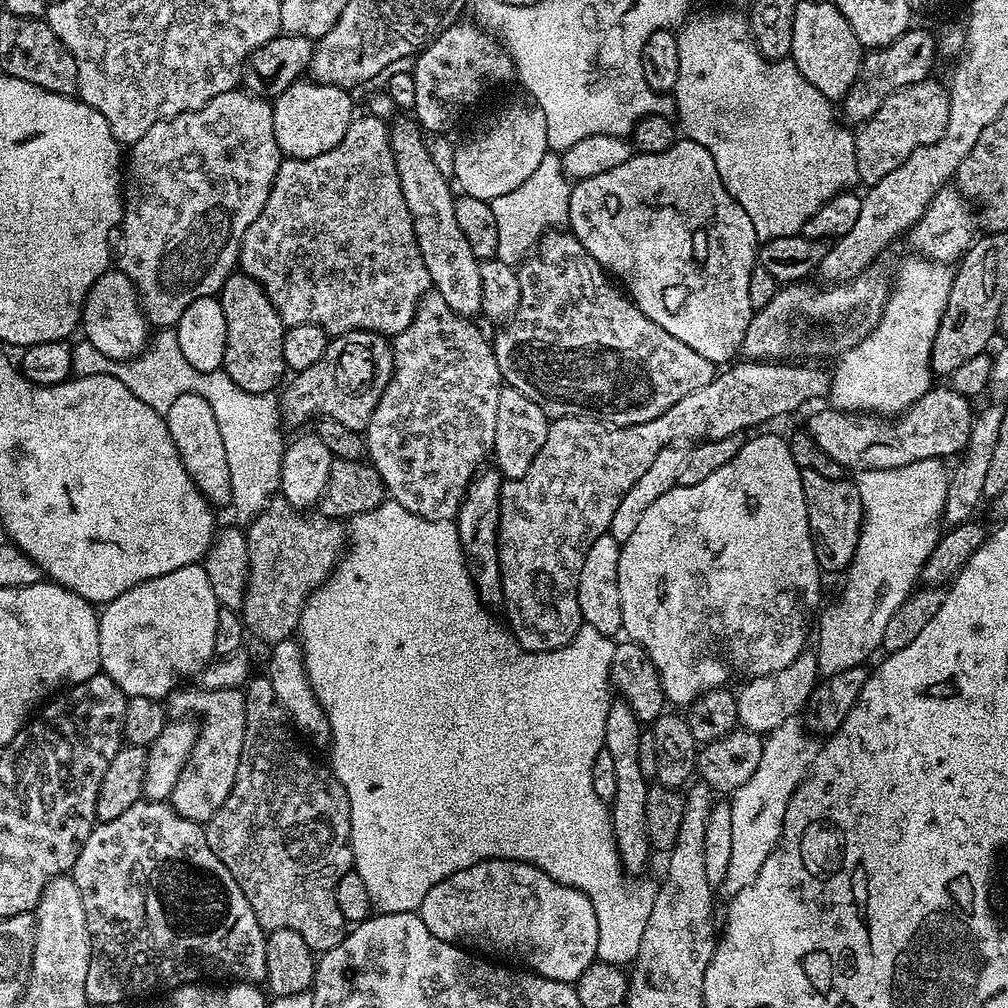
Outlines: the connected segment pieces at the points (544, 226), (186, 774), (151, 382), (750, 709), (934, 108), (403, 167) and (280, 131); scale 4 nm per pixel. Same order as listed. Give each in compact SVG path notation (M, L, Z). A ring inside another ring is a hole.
M528 178L509 194L492 200L494 218L497 219L498 250L496 257L510 265L517 265L551 228L563 225L569 212L571 183L565 180L534 180Z
M188 686L177 687L166 697L166 707L173 717L199 718L202 723L192 757L186 762L182 774L178 774L178 786L174 786L170 803L182 818L207 822L220 809L222 802L226 802L230 790L234 790L238 762L242 758L242 742L246 738L246 702L240 688L184 687Z
M160 330L151 337L150 343L139 356L133 360L108 360L102 350L96 349L89 340L81 339L80 344L73 343L72 376L93 376L94 374L108 374L116 376L134 398L142 398L146 406L155 412L165 414L170 410L174 400L182 394L196 394L204 398L214 410L215 421L222 432L222 436L232 436L232 400L244 400L244 392L226 375L223 370L215 372L199 372L186 362L184 352L180 349L180 336L172 330Z
M804 650L788 668L771 672L769 676L751 677L736 692L736 706L738 708L739 727L749 732L767 734L775 728L780 728L782 722L793 719L797 714L803 713L810 694L818 683L818 669L816 667L816 653Z
M932 78L928 79L928 86L924 86L923 80L922 88L916 85L914 92L904 88L900 92L887 96L878 106L876 113L859 125L858 131L855 133L857 174L863 183L866 182L865 185L871 186L882 182L882 178L886 178L886 174L890 174L890 170L898 170L898 166L902 166L902 162L906 162L906 158L910 158L910 154L914 154L914 150L938 142L938 138L942 138L942 134L946 130L946 122L950 118L950 102L948 101L950 94L940 94L940 92L938 86L932 86Z
M397 115L388 124L388 141L394 162L398 166L402 198L406 198L406 210L410 210L418 250L428 271L431 287L442 294L442 298L446 298L446 306L450 306L450 310L459 316L475 317L480 312L482 302L480 261L476 259L474 250L470 250L470 245L466 243L462 229L458 226L454 214L456 196L453 185L435 166L425 133L411 115Z
M300 78L275 97L272 104L274 138L281 153L294 160L305 160L326 154L326 150L334 150L334 146L342 142L346 130L352 125L352 96L353 93L347 88L318 84L311 78Z

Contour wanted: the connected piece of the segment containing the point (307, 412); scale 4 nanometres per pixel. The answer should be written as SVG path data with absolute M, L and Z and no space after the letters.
M346 332L331 337L318 362L295 373L279 393L285 425L304 424L308 419L329 416L350 430L363 433L392 377L392 345L382 341L379 332Z

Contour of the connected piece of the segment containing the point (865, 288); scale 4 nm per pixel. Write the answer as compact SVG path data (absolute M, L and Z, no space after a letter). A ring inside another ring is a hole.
M873 266L867 268L865 272L856 276L847 282L836 282L831 286L824 286L828 288L815 288L812 282L788 282L783 286L777 287L774 298L770 298L770 302L766 302L766 306L755 309L750 318L750 322L746 326L746 334L744 335L743 342L740 343L739 351L741 353L745 352L743 355L750 360L759 360L761 362L780 362L785 358L804 358L800 356L832 356L831 358L839 357L840 353L853 348L862 342L862 338L866 338L874 330L874 326L878 326L878 322L882 318L882 310L886 306L888 301L888 293L890 291L890 276L880 269L880 266Z

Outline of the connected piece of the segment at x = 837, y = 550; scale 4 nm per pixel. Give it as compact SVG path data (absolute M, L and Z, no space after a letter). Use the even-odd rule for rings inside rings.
M804 468L800 469L800 477L802 478L802 494L806 498L808 525L812 531L812 545L821 573L843 573L854 558L856 543L860 541L860 529L864 526L864 507L860 497L859 483L852 481L851 484L848 478L835 480L834 478L822 477L817 471Z

